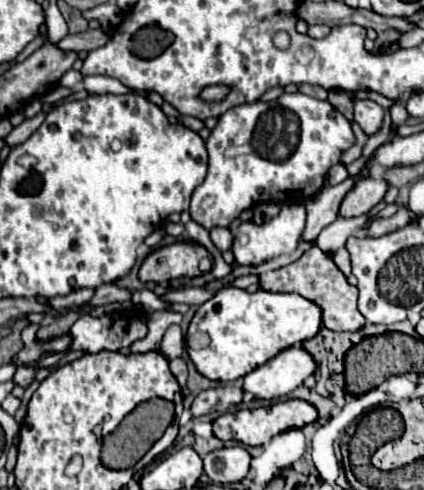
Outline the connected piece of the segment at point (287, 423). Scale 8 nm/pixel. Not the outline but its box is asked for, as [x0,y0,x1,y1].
[213,399,317,445]

